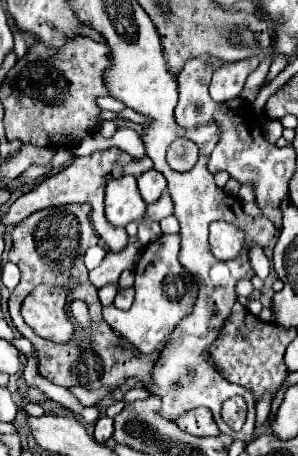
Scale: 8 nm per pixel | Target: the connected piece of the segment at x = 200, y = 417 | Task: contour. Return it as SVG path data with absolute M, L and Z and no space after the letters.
M198 407L198 409L192 409L180 417L174 419L174 423L190 433L190 435L198 435L198 437L206 437L206 435L212 435L212 437L218 437L220 431L212 419L212 413L206 409L206 407Z

